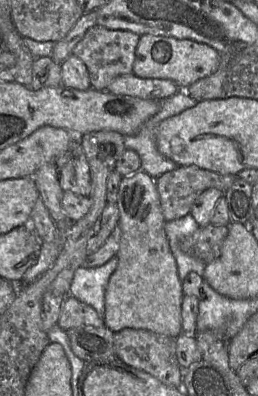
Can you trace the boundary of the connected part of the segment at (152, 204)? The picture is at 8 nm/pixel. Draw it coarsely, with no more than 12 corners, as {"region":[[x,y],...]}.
{"region":[[123,177],[104,324],[176,339],[184,294],[154,179]]}

